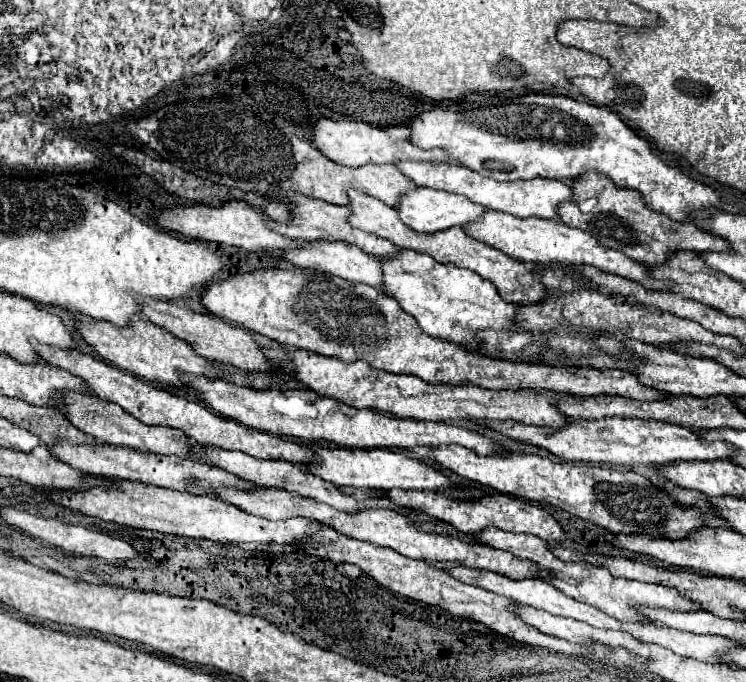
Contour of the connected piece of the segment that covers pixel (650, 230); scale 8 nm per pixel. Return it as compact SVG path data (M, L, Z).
M585 172L583 176L573 178L571 200L559 204L557 216L563 224L581 228L595 236L607 248L619 250L631 260L637 260L647 266L663 264L673 250L723 250L727 252L729 244L709 232L695 228L691 222L673 222L665 214L657 214L643 204L643 198L635 190L615 188L611 180L597 172Z

